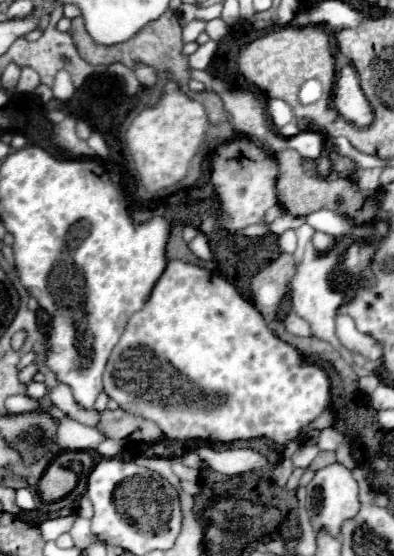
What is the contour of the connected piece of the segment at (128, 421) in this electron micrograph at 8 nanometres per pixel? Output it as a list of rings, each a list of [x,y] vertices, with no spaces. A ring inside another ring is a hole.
[[[118,408],[118,410],[104,410],[100,416],[102,416],[102,422],[100,422],[98,430],[102,434],[106,434],[108,438],[116,438],[116,440],[118,438],[126,438],[134,430],[138,430],[136,428],[136,416],[124,412],[122,408]]]

